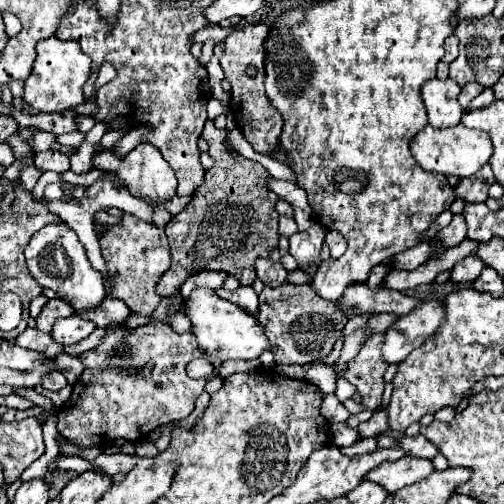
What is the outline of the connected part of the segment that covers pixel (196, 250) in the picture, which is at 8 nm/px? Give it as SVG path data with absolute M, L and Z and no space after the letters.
M212 127L204 139L210 145L208 153L214 159L214 167L206 171L204 183L192 195L188 207L180 215L174 215L166 227L172 247L172 267L156 287L160 297L174 295L190 275L204 269L226 271L234 275L240 285L252 285L256 279L254 261L268 257L278 245L278 213L274 207L278 195L266 187L268 171L256 161L232 157L222 143L224 131Z

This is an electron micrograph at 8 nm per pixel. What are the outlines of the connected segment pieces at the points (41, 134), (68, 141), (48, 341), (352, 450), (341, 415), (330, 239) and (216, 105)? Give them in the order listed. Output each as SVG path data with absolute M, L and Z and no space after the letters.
M39 130L32 137L29 145L35 152L40 152L50 149L54 143L55 135L53 133Z
M75 131L62 135L57 135L56 142L59 143L60 145L78 148L82 144L84 137L85 133Z
M28 327L22 335L16 337L16 345L44 353L48 359L56 359L56 355L62 353L62 345L56 343L48 333L42 333L38 329Z
M370 437L357 441L354 445L349 447L342 447L341 452L344 455L353 457L357 454L372 452L377 449L377 438Z
M326 395L324 397L324 405L322 405L322 411L324 411L324 417L328 421L348 421L350 417L350 411L336 399L336 395Z
M328 231L326 233L326 243L328 243L330 253L332 253L334 259L342 257L344 251L346 251L346 247L348 247L348 243L344 241L344 237L340 237L340 233L336 233L336 231Z
M210 98L207 104L208 117L217 117L219 115L226 116L229 108L222 105L221 102L215 98Z

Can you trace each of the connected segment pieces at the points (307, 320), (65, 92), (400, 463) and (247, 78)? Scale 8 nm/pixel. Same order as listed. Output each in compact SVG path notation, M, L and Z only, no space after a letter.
M284 283L276 289L266 287L260 293L260 325L266 329L276 363L308 365L324 359L332 351L336 335L346 325L346 317L334 301L318 297L312 285Z
M48 37L36 45L36 61L24 83L22 99L34 111L64 111L82 103L82 85L90 75L90 57L80 51L76 41L58 41Z
M402 457L398 461L384 461L384 465L378 465L376 469L372 469L372 473L368 473L366 481L374 481L388 493L396 493L406 485L426 479L432 471L434 467L428 459Z
M246 25L242 29L234 29L224 39L224 57L220 57L220 67L226 75L226 79L232 83L230 93L230 111L234 115L236 125L242 129L246 141L262 155L272 153L276 159L286 161L288 157L278 157L280 153L274 153L278 147L278 137L282 133L282 117L276 113L276 109L270 107L268 97L264 93L264 47L262 43L268 37L266 25Z

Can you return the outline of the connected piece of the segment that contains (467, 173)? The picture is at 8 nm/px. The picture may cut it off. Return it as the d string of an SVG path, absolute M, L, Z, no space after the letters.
M426 125L410 143L412 155L418 165L426 171L436 171L442 175L456 175L456 177L472 177L482 165L488 163L492 157L492 143L488 141L488 133L468 129L464 125L456 125L450 129L434 129Z

